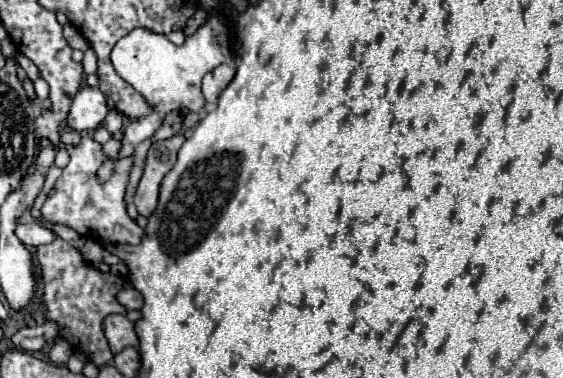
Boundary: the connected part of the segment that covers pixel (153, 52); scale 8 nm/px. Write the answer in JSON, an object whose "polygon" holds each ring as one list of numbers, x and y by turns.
{"polygon":[[209,16,207,22,197,28,195,34,187,36,187,40,181,46,175,46,163,34,155,34,155,32,139,28,117,42,117,46,111,52,111,62,117,74,123,80,127,80,149,102,151,114,139,120,133,120,125,128,119,154,103,162,103,166,97,172,99,182,107,182,107,178,111,178,115,172,115,162,119,158,131,156,135,146,151,138,161,128,163,118,169,112,189,110,199,114,205,108,205,100,201,94,201,78,223,62,229,62,229,64,235,62,235,32,231,30,231,24,223,16]]}

